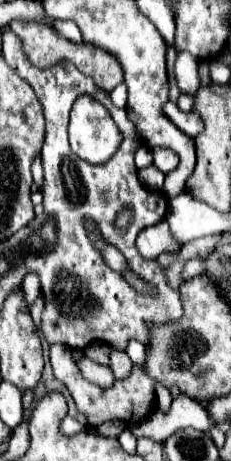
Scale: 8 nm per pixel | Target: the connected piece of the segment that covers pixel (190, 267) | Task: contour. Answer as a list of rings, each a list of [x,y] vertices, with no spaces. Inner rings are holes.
[[[189,259],[189,261],[185,261],[185,265],[183,265],[181,277],[183,277],[183,279],[191,279],[191,277],[195,277],[195,275],[201,275],[201,271],[203,271],[201,261],[199,261],[199,259]]]

